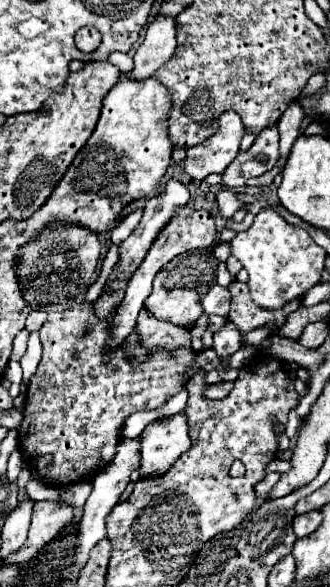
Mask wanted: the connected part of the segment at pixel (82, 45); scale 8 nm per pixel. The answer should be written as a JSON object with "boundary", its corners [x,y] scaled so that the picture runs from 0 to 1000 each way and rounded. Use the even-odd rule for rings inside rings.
{"boundary":[[[245,48],[233,58],[227,58],[227,75],[245,89],[276,89],[300,78],[306,72],[306,61],[288,48]]]}

